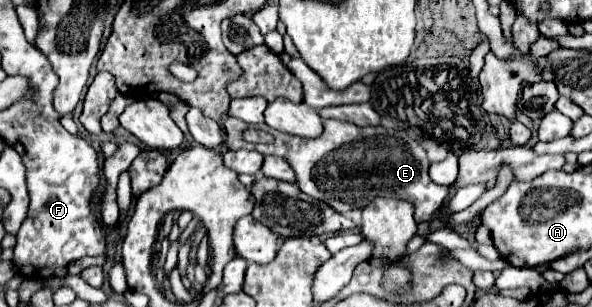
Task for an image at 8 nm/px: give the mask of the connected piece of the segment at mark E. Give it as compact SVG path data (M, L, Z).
M227 116L223 120L227 138L223 150L257 150L261 154L273 154L285 158L297 174L297 186L317 198L327 202L337 212L345 214L353 208L367 206L373 198L397 198L407 200L415 206L415 220L429 222L435 212L449 198L449 186L439 186L429 178L429 158L423 146L413 140L405 130L391 130L383 126L365 126L359 128L341 120L323 120L323 134L315 140L291 136L277 132L267 124L261 124L259 130L265 130L275 136L273 144L249 144L243 140L241 132L249 128L247 122Z

